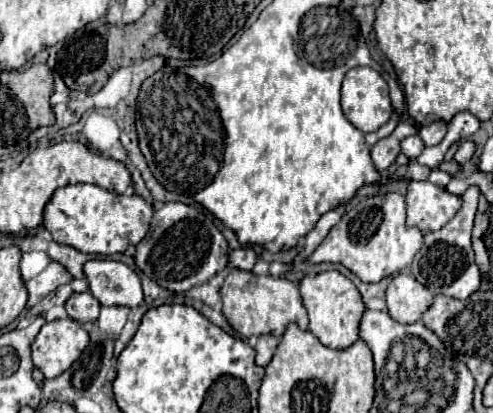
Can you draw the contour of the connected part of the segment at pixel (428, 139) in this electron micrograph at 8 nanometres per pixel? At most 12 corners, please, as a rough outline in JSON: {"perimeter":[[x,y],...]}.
{"perimeter":[[433,121],[419,129],[425,145],[439,145],[447,123]]}

